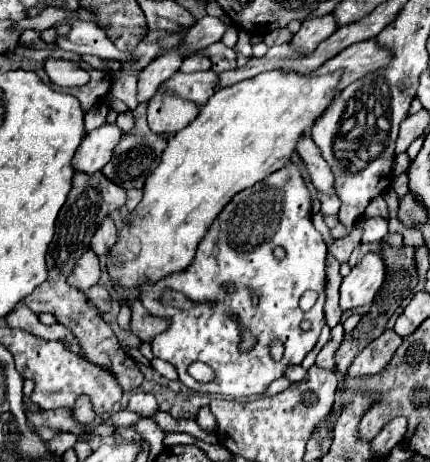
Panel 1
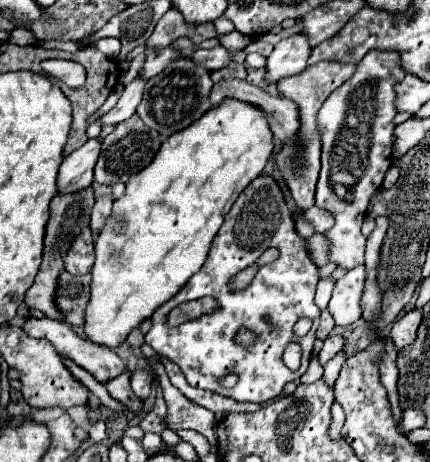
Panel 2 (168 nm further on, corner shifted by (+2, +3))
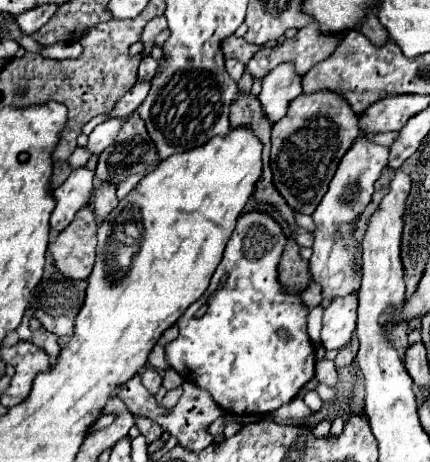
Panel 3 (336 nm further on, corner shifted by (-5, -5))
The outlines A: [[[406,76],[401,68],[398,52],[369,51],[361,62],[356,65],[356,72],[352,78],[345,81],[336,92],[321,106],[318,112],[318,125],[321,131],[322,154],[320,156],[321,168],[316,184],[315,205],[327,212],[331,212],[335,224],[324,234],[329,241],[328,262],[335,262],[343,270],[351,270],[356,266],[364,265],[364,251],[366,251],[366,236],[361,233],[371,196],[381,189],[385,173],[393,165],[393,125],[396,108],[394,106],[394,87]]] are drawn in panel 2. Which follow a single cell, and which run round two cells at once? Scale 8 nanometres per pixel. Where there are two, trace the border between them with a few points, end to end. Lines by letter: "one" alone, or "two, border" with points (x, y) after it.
A: one

